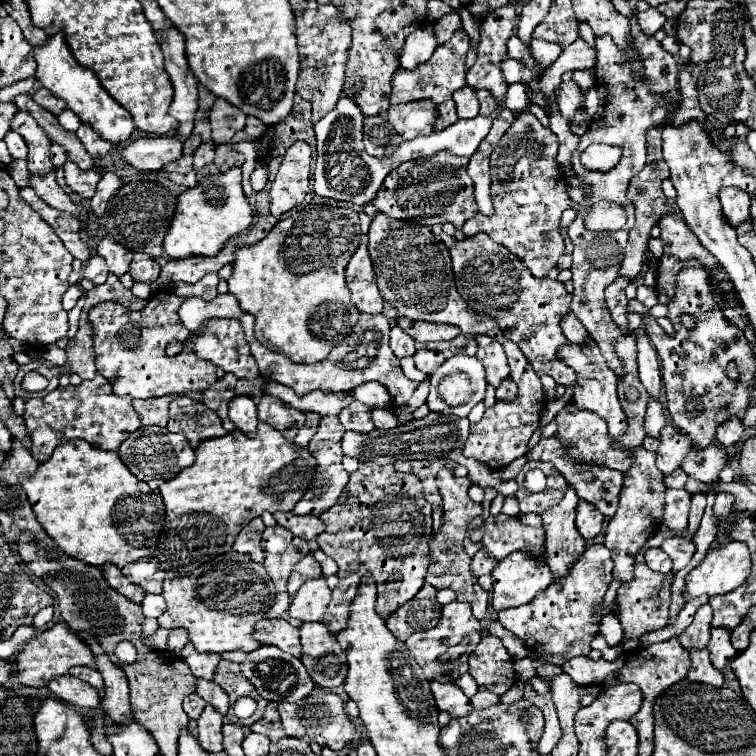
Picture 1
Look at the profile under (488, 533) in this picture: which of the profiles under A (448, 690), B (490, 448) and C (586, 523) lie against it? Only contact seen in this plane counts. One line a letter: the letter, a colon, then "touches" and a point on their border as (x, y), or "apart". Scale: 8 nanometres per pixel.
A: apart
B: apart
C: apart

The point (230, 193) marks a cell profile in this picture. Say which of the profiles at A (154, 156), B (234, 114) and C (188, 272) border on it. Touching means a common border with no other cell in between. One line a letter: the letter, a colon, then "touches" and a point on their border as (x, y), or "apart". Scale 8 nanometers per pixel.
A: apart
B: apart
C: touches (203, 255)

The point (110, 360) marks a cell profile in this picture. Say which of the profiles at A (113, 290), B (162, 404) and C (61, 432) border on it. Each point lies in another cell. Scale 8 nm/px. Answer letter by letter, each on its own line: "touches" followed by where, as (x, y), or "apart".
A: touches (123, 305)
B: touches (153, 397)
C: touches (112, 388)

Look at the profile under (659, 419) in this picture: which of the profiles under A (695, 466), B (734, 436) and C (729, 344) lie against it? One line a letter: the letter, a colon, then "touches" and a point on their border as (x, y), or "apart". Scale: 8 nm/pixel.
A: apart
B: apart
C: touches (666, 410)

